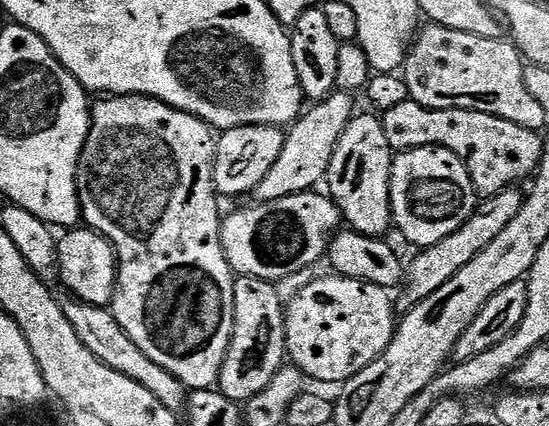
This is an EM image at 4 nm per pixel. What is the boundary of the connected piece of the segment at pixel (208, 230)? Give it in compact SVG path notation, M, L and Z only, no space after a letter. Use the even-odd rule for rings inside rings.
M108 96L91 105L92 126L88 131L86 146L80 155L80 175L76 181L80 187L80 209L82 220L92 231L100 233L112 243L116 250L118 275L116 278L116 295L112 298L110 311L113 317L126 330L126 334L150 358L150 362L158 362L162 370L170 370L189 390L202 388L215 389L220 382L220 371L228 353L228 342L234 334L234 286L236 276L224 253L220 226L222 223L221 201L216 191L216 141L217 133L206 122L199 120L194 114L178 110L166 102L156 100L152 96Z

